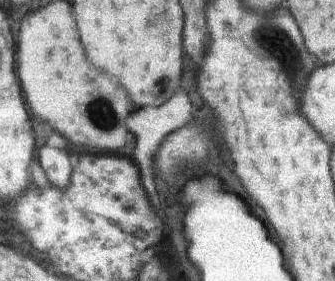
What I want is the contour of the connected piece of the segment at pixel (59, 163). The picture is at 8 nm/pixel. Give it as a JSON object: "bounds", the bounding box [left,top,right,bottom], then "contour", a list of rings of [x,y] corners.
{"bounds":[39,145,73,185],"contour":[[[43,145],[39,148],[39,163],[45,170],[47,179],[53,185],[69,185],[73,168],[69,162],[68,153],[64,148]]]}

